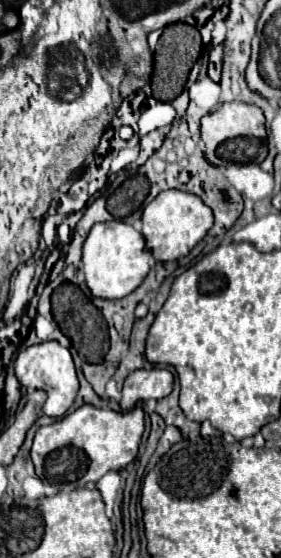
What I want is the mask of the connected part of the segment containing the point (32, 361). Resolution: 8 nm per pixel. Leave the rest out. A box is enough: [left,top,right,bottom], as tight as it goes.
[16,341,78,417]

